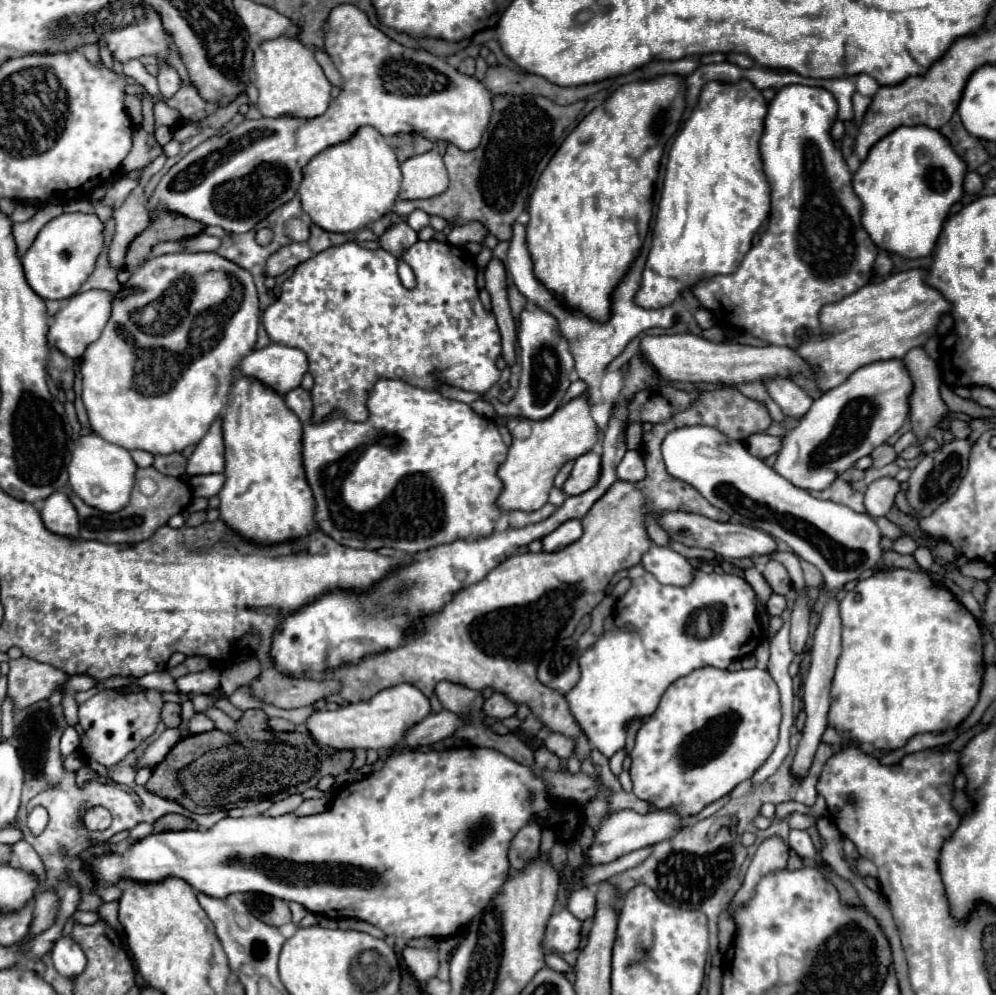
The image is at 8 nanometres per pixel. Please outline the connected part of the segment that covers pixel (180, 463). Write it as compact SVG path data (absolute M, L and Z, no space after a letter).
M172 453L170 457L156 457L154 467L164 475L180 477L186 473L186 457L182 453Z

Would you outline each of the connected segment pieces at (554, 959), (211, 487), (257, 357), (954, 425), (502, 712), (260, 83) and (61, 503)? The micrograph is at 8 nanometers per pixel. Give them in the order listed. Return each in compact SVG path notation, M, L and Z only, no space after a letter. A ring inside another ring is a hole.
M556 953L546 955L546 965L548 965L548 967L552 967L552 969L556 969L556 971L562 971L562 973L574 971L574 967L572 967L572 965L568 965L568 963L566 963L560 955L556 955Z
M216 473L216 475L196 475L196 477L190 477L190 487L192 487L192 493L194 497L214 497L218 495L218 491L222 489L224 485L224 475L222 473Z
M270 343L268 347L246 355L240 361L238 371L242 377L256 379L284 397L290 389L300 385L308 371L308 361L300 349Z
M960 419L950 421L950 431L954 433L956 439L968 439L970 437L970 425L966 421L960 421Z
M492 693L484 701L484 713L490 719L506 719L516 715L516 705L504 693Z
M278 37L258 45L254 53L254 69L256 69L256 87L260 97L256 101L258 111L264 117L318 117L330 105L332 85L326 79L322 67L316 63L312 51L304 47L298 39Z
M54 491L46 497L40 515L50 531L64 537L78 537L78 513L66 491Z

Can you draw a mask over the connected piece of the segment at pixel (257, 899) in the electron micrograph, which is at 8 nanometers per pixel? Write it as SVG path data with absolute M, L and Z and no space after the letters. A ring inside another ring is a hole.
M250 893L246 895L246 903L250 913L254 913L254 917L258 917L260 921L280 927L290 923L290 909L288 903L270 895L262 895L262 893Z

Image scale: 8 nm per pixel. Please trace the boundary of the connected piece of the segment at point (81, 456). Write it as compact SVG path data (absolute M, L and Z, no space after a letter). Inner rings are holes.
M90 433L82 435L78 447L72 453L72 461L68 465L68 483L72 491L90 507L100 509L104 513L116 513L118 509L126 507L130 501L130 493L134 487L134 473L136 473L136 463L130 455L128 449L120 445L112 445L104 441L100 435Z

